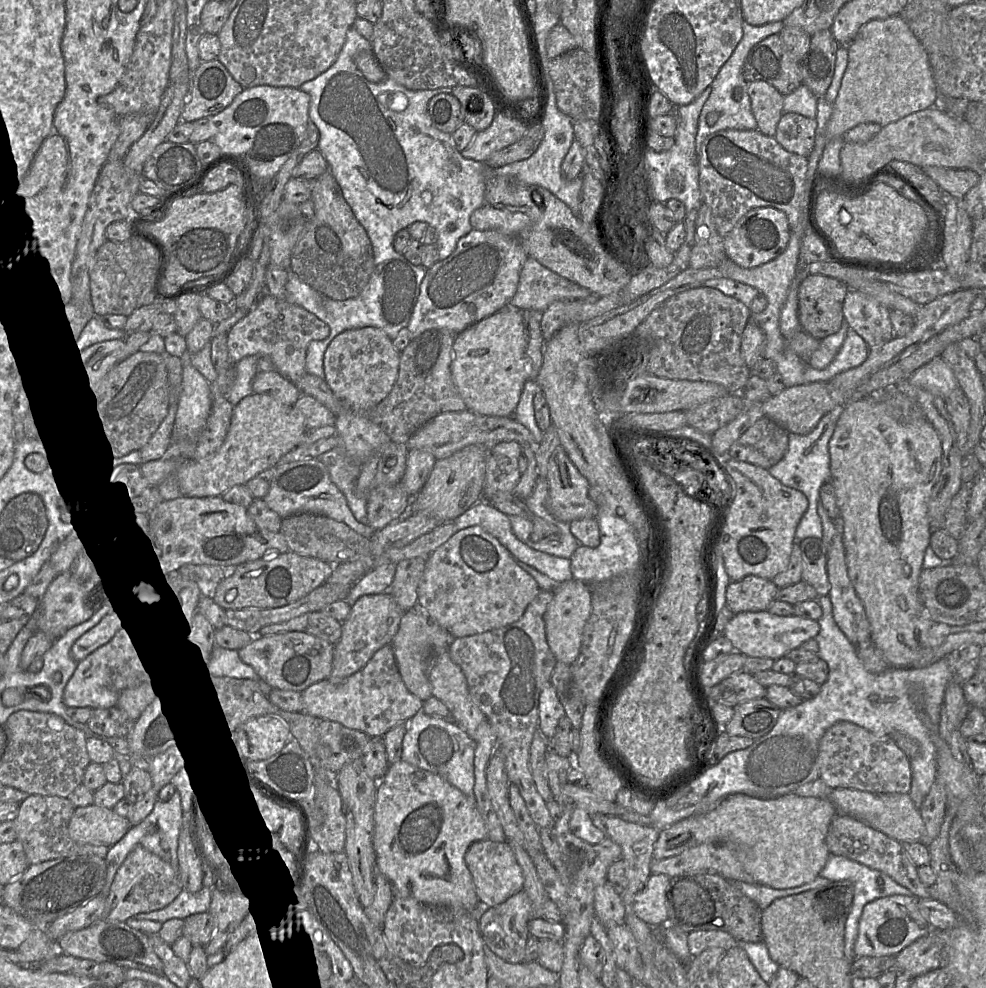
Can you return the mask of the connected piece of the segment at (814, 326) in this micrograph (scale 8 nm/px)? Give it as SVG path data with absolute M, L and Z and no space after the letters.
M805 272L798 291L800 328L819 340L838 332L847 292L847 285L838 279Z

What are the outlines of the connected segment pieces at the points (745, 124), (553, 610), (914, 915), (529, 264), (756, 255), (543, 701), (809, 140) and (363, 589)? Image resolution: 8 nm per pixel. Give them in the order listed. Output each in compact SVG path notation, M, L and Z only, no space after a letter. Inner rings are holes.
M746 21L742 23L743 36L734 52L730 56L730 58L725 62L725 64L719 70L717 76L711 84L711 94L707 101L705 102L700 116L698 120L698 131L695 138L695 148L697 153L697 165L700 156L701 146L703 141L710 134L727 129L735 129L735 130L758 130L756 119L751 110L751 101L750 97L747 93L748 83L745 81L742 75L742 70L744 66L744 62L748 53L757 43L762 41L773 34L780 34L782 29L784 28L783 21L767 23L762 26L752 26L748 24ZM736 87L740 87L742 94L741 99L739 101L734 100L733 98L733 90ZM711 112L718 112L720 117L719 120L713 126L709 126L707 124L707 116Z
M572 579L560 584L553 593L544 614L546 638L556 660L571 665L579 655L583 630L591 614L592 591L588 583Z
M892 895L867 903L859 922L858 937L854 946L856 958L896 956L905 947L926 936L932 927L918 909L919 898Z
M528 257L520 273L517 291L507 307L544 312L556 301L576 301L592 293Z
M758 207L748 211L724 238L727 258L743 268L763 265L780 255L790 239L786 214L773 207Z
M550 682L541 690L538 711L539 732L549 742L555 734L560 718L565 715L556 690Z
M783 113L774 138L788 152L808 158L815 141L817 122L797 113Z
M392 563L382 564L370 570L352 586L345 601L352 606L364 595L389 592L395 571L396 565Z

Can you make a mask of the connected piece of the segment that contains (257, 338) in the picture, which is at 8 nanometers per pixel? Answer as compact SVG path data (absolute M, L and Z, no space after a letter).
M270 294L263 296L227 334L229 354L234 362L246 356L268 357L276 371L294 383L308 371L306 353L309 343L329 335L329 327L306 309L278 299Z

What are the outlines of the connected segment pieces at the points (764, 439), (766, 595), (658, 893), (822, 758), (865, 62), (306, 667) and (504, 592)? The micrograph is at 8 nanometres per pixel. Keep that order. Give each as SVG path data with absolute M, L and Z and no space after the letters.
M763 415L733 443L728 457L769 469L784 457L788 444L789 432Z
M747 575L739 581L731 581L727 586L727 606L734 614L768 610L778 589L772 579Z
M650 875L644 889L635 897L633 912L651 927L662 927L668 923L666 891L669 884L667 875Z
M852 722L830 727L819 743L819 778L831 788L852 788L872 793L908 793L912 783L909 757L890 735L877 735Z
M900 15L871 20L847 45L848 64L826 128L826 143L862 123L883 127L909 114L937 106L940 96L927 53Z
M294 631L262 636L252 640L237 653L271 688L303 692L309 686L329 678L334 645L312 634Z
M470 526L456 532L428 557L417 588L417 606L452 637L460 638L514 623L540 590L497 538L480 526Z

